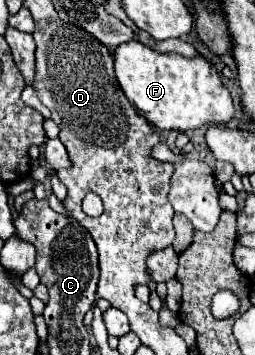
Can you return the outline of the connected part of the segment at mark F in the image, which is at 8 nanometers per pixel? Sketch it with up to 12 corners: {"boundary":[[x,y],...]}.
{"boundary":[[132,38],[114,70],[158,130],[226,124],[230,92],[200,56]]}

